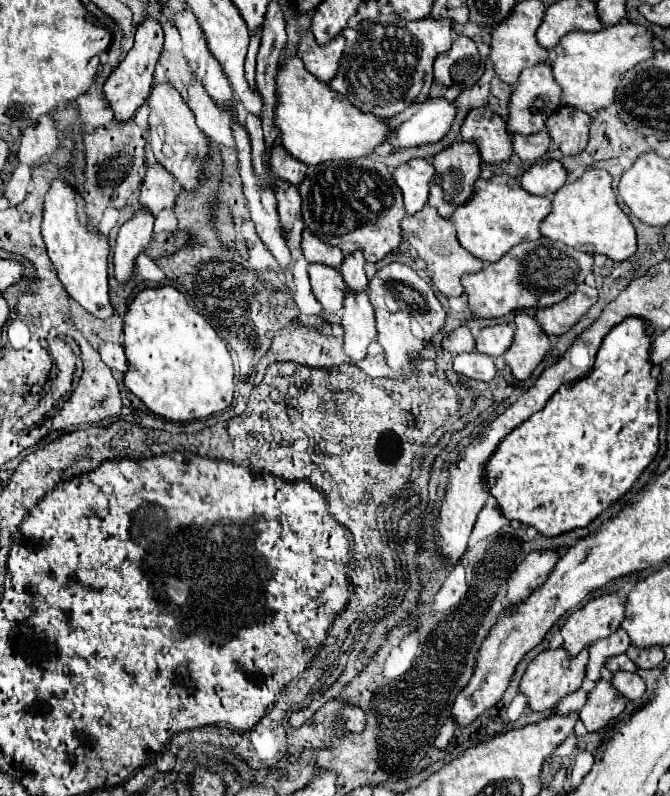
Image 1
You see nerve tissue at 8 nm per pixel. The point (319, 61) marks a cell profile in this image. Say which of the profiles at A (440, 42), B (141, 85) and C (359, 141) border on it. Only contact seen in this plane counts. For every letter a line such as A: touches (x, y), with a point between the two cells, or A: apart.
A: touches (340, 58)
B: apart
C: touches (309, 71)

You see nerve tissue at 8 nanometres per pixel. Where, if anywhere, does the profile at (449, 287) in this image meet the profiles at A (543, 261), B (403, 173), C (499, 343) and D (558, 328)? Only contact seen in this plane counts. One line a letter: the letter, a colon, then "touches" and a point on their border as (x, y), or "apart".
A: touches (467, 273)
B: touches (417, 211)
C: apart
D: apart

